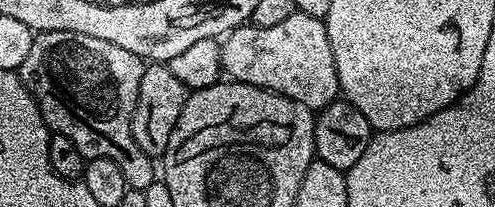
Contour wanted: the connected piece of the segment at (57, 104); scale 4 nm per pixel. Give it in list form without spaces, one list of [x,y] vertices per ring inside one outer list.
[[[52,31],[35,36],[32,51],[28,51],[24,63],[16,72],[27,91],[34,97],[42,118],[51,130],[68,135],[68,139],[72,139],[72,143],[80,147],[82,156],[87,159],[112,159],[112,163],[117,163],[120,171],[124,171],[124,179],[129,188],[144,190],[156,180],[156,165],[147,153],[136,147],[136,139],[132,139],[130,126],[130,116],[136,107],[143,68],[143,58],[132,55],[132,51],[124,51],[124,47],[116,47],[116,43],[92,39],[92,35],[80,35],[72,31]]]

